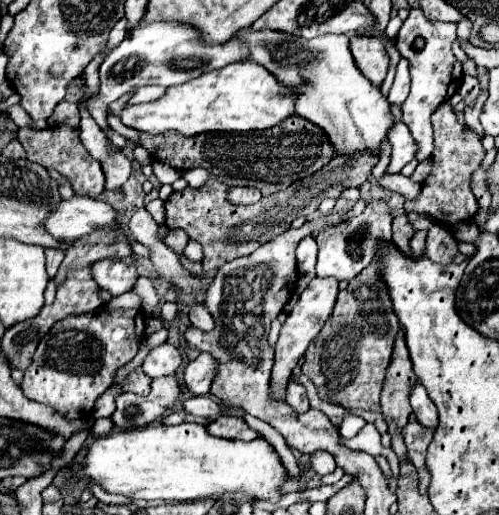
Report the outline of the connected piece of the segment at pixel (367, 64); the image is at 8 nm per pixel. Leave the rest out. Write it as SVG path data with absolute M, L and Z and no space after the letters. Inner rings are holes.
M352 35L350 37L350 51L352 57L358 65L358 69L376 85L380 87L382 81L386 79L390 59L384 49L384 41L376 37L360 37Z

